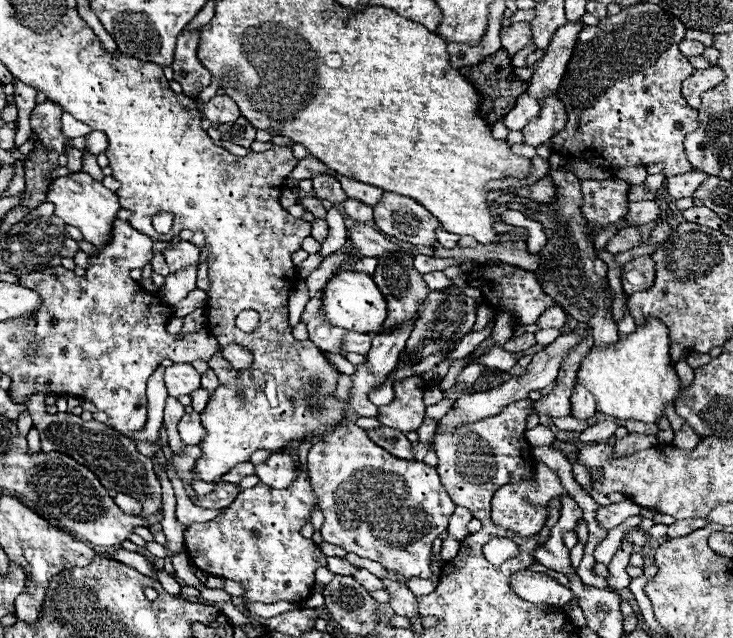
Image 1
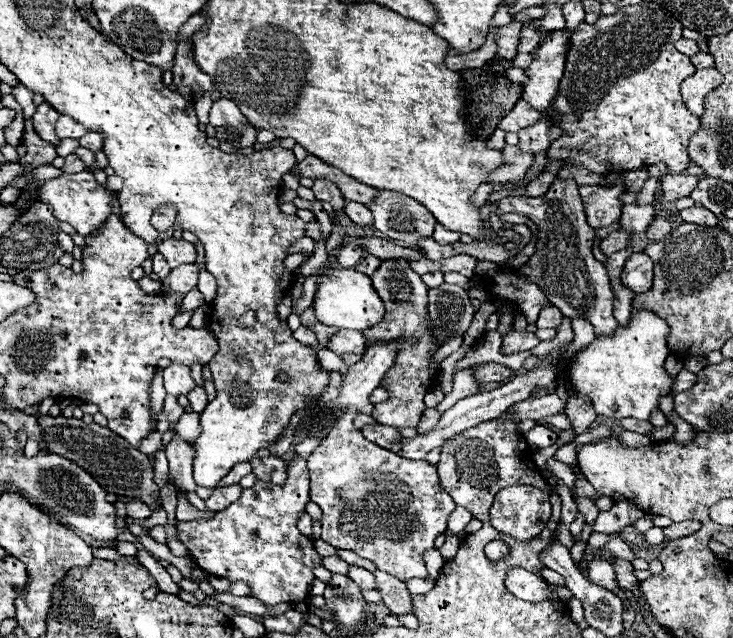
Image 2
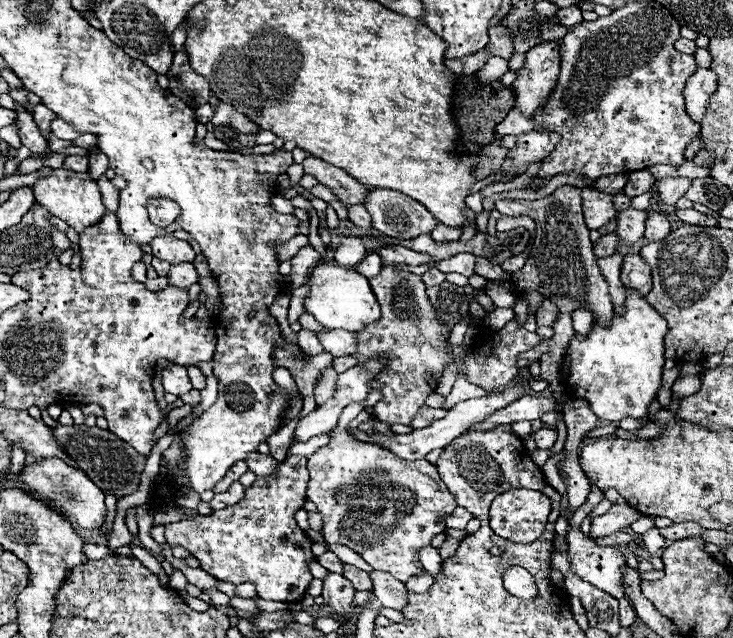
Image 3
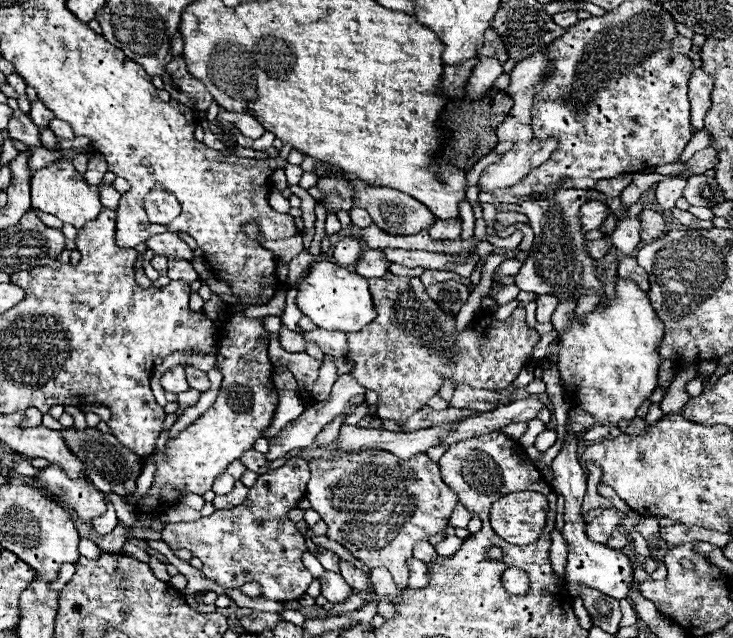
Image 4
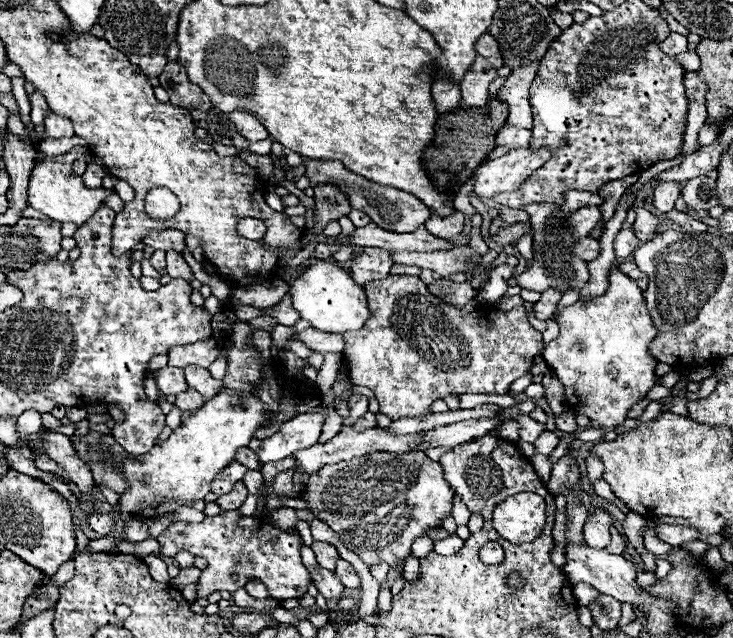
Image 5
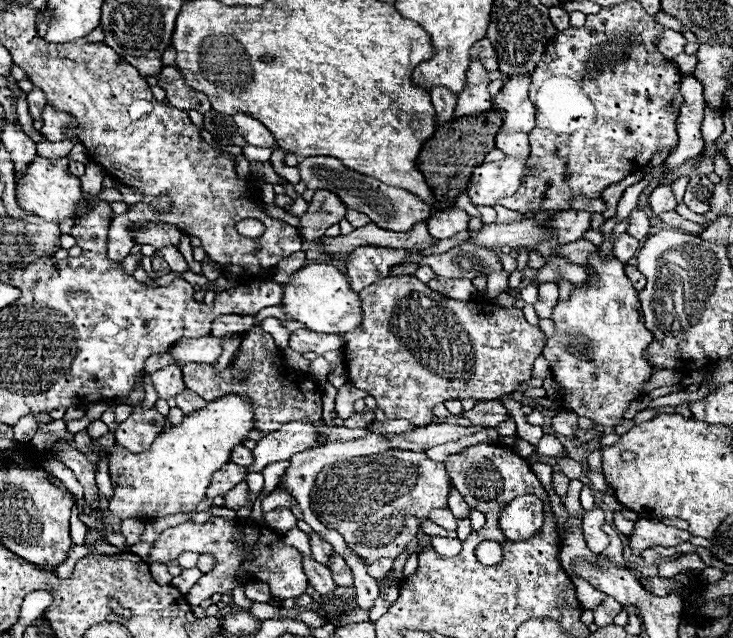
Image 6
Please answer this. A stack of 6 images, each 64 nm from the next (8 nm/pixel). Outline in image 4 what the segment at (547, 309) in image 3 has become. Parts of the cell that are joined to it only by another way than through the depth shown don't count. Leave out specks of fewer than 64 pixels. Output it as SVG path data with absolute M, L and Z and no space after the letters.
M544 294L544 296L538 296L536 300L538 304L538 310L536 310L536 320L542 322L542 324L548 324L550 318L552 318L552 312L556 310L556 306L560 304L560 300L556 296L550 296L550 294Z

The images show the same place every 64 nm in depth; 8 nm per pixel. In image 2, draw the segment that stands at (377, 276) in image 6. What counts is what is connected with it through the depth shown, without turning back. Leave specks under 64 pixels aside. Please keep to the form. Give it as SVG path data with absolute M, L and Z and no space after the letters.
M366 256L360 264L356 264L356 268L354 270L358 270L358 272L364 272L364 274L368 274L368 276L372 276L374 272L376 272L376 268L380 266L380 258L376 258L376 256Z

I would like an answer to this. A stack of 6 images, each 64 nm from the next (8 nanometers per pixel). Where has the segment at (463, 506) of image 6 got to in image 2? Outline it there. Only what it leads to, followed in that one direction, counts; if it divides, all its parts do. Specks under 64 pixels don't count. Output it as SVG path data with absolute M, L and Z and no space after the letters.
M456 506L456 510L450 514L448 518L448 532L452 534L462 534L466 524L472 520L472 514L466 510L466 508L460 508Z

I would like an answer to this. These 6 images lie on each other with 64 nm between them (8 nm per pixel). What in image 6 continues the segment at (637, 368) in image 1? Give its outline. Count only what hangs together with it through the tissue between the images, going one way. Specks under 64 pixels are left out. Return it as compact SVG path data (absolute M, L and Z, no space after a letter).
M594 254L590 262L586 262L588 272L592 272L594 268L596 274L600 276L600 286L592 288L590 276L588 276L588 280L582 286L574 286L568 302L560 302L554 308L550 318L556 324L556 334L546 342L542 350L542 356L548 360L556 382L564 390L562 404L570 412L590 418L600 426L616 426L616 422L622 420L622 414L630 406L630 402L642 396L642 386L652 376L652 366L644 358L644 350L652 342L652 332L644 326L638 292L634 290L632 282L626 278L622 266L624 264L618 262L616 258L604 260L600 258L600 254Z

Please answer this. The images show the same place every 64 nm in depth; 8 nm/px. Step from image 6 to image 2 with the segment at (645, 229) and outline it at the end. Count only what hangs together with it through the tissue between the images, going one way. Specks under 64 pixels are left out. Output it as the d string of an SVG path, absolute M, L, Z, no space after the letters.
M656 216L656 218L652 220L652 224L648 226L648 238L654 240L654 242L664 240L670 232L672 232L672 230L670 230L670 222L668 222L666 218L662 218L662 216Z

